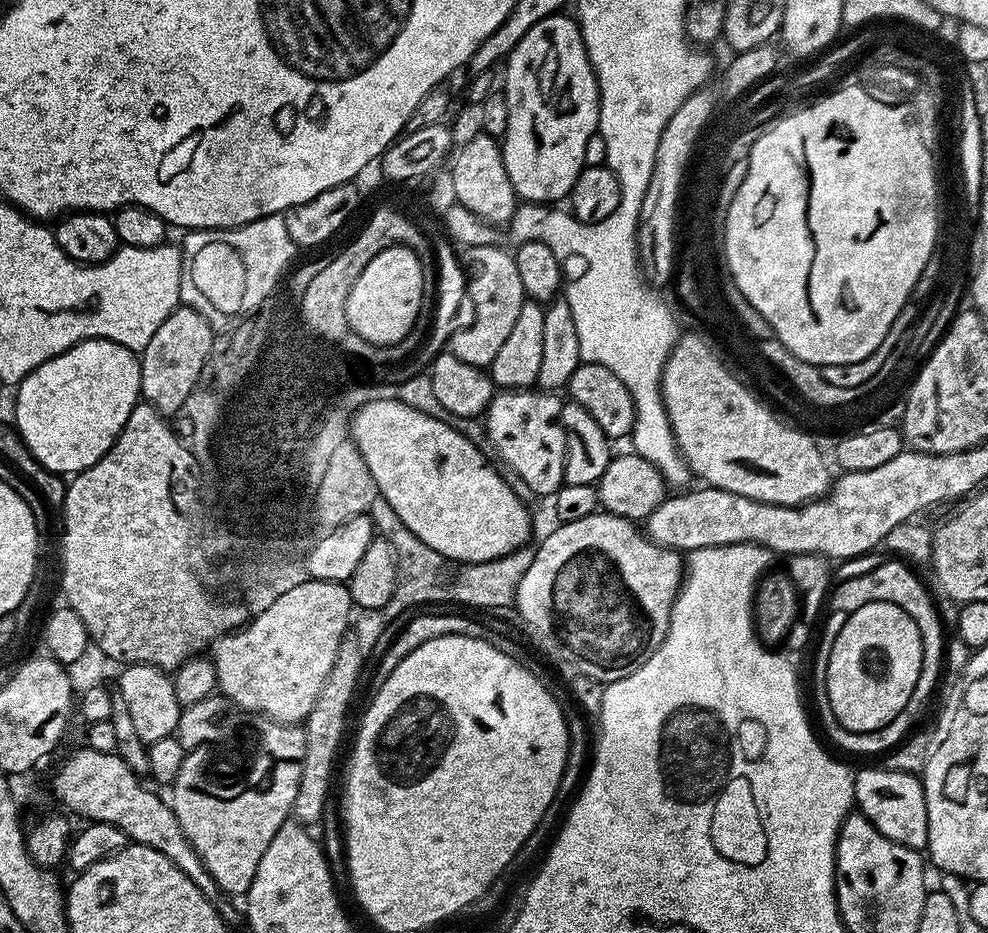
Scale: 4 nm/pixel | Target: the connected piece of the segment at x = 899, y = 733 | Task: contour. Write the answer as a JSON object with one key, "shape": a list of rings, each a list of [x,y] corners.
{"shape":[[[911,567],[907,568],[906,574],[910,574],[910,578],[914,579],[910,580],[910,590],[904,590],[904,598],[897,605],[902,606],[902,610],[906,610],[906,614],[910,614],[910,618],[914,618],[914,626],[918,626],[918,634],[922,638],[922,670],[920,671],[920,677],[914,686],[914,694],[911,696],[910,702],[906,702],[902,714],[898,714],[898,718],[894,718],[888,724],[885,724],[878,732],[851,732],[842,727],[837,720],[827,720],[827,722],[823,723],[829,738],[834,743],[848,748],[849,753],[852,754],[856,754],[859,748],[878,748],[882,754],[895,749],[909,735],[907,732],[911,730],[912,723],[923,714],[924,707],[927,706],[928,699],[932,696],[932,691],[935,688],[937,691],[938,681],[942,676],[946,635],[944,636],[944,628],[940,625],[940,616],[936,613],[936,608],[932,605],[932,600],[928,597],[927,590],[924,589],[923,579]]]}

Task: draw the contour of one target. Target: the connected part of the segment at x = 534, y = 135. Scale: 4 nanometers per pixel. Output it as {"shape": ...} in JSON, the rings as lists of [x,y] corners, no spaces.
{"shape":[[[564,15],[548,16],[542,22],[538,22],[520,39],[518,46],[514,46],[514,50],[506,58],[508,69],[504,72],[504,85],[502,85],[502,91],[510,110],[510,122],[506,126],[506,134],[502,138],[506,174],[510,174],[510,182],[514,186],[517,197],[521,201],[533,204],[551,205],[553,202],[560,202],[563,196],[565,199],[571,193],[580,169],[585,167],[586,142],[591,136],[597,135],[600,123],[600,87],[596,85],[596,71],[592,69],[592,63],[588,60],[588,52],[584,48],[584,39],[580,33],[579,23],[571,15],[568,15],[569,17]]]}

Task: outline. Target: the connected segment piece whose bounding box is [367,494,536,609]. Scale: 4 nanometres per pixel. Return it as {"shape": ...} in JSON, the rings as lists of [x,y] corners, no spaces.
{"shape":[[[379,494],[370,503],[367,515],[372,517],[375,531],[383,539],[388,540],[394,546],[396,551],[396,593],[392,596],[391,607],[395,608],[412,608],[415,604],[424,604],[420,606],[444,606],[449,600],[452,604],[469,604],[472,608],[504,608],[513,603],[518,590],[518,568],[512,564],[527,566],[534,562],[536,557],[536,548],[525,546],[517,548],[515,552],[506,554],[497,560],[491,560],[485,564],[460,564],[456,560],[447,560],[446,557],[440,556],[438,550],[430,550],[426,542],[422,542],[409,528],[404,525],[402,518],[394,514],[394,506],[386,502]]]}

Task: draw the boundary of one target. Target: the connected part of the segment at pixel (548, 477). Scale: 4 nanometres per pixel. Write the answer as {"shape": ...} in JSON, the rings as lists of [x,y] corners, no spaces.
{"shape":[[[500,390],[492,397],[486,413],[486,427],[493,453],[500,455],[508,463],[508,468],[536,496],[555,497],[565,486],[566,434],[560,425],[561,397],[543,390]]]}

